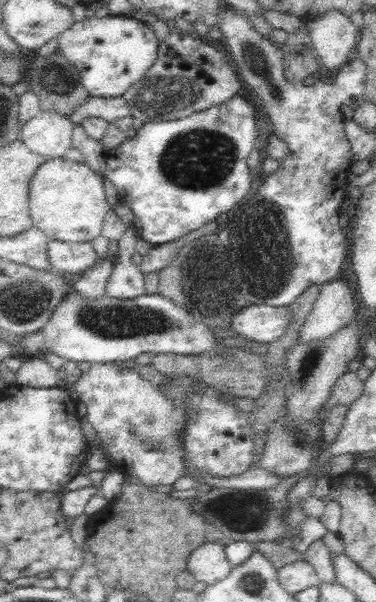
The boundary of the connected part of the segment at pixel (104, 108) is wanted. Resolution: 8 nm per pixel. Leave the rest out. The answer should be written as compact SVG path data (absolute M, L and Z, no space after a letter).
M89 96L77 110L69 117L74 126L81 123L88 117L101 117L108 123L115 123L117 119L129 116L129 107L123 96L97 97Z

